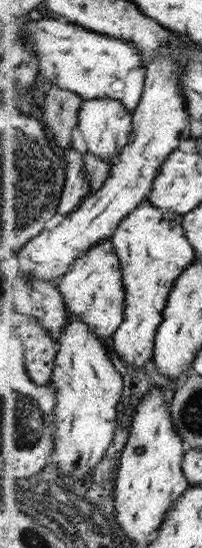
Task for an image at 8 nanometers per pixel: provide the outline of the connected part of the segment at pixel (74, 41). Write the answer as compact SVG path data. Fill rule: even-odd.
M40 20L40 22L28 21L23 34L30 34L32 48L40 56L41 77L45 87L57 85L59 88L74 92L84 101L95 99L113 99L123 103L123 106L132 113L141 106L145 87L147 86L148 64L138 48L136 42L120 40L108 34L88 30L79 24L60 22L60 20Z

